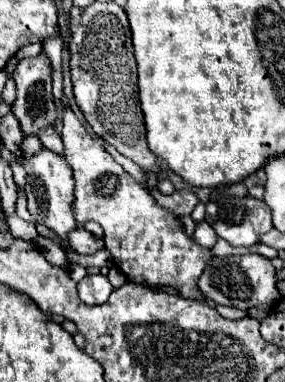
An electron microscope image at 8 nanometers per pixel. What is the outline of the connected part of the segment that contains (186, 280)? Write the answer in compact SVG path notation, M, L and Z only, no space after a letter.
M65 106L62 118L61 138L65 160L75 168L75 192L73 192L73 216L79 226L95 220L103 226L105 248L111 252L113 262L133 282L147 280L149 284L173 286L183 298L201 300L197 280L213 256L209 248L201 248L185 234L179 218L167 208L159 206L155 198L135 182L103 148L99 138L87 134L73 110Z

